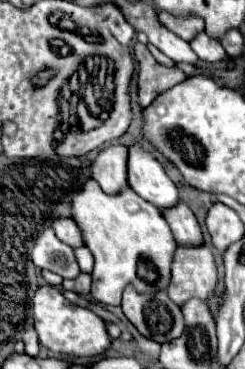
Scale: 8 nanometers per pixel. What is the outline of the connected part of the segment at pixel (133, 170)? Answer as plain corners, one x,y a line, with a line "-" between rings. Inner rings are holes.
134,143
128,147
128,185
158,209
178,203
178,191
158,159

